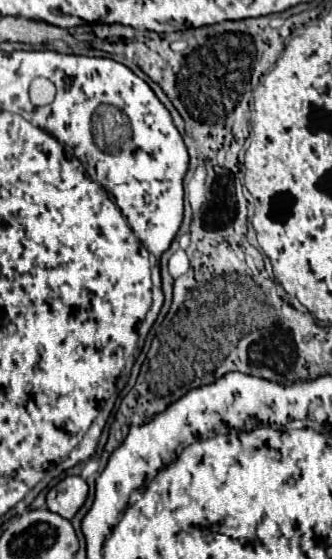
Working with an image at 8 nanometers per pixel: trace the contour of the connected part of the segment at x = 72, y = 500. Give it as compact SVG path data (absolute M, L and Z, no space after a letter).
M65 477L47 493L47 509L71 519L87 497L87 483L81 477Z

